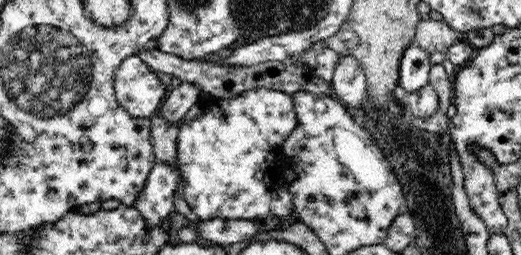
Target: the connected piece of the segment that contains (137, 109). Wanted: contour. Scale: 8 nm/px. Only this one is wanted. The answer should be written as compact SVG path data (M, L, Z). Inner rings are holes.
M137 54L127 57L117 67L113 87L119 105L133 117L141 118L157 115L157 109L169 91Z

